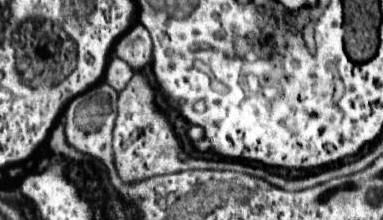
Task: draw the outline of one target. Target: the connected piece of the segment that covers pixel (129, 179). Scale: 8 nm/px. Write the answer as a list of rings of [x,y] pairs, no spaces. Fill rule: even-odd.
[[[135,73],[133,79],[127,83],[127,87],[119,93],[119,99],[117,99],[117,119],[115,119],[115,129],[113,129],[113,157],[115,157],[115,169],[117,169],[117,175],[121,177],[123,183],[137,183],[137,181],[143,181],[143,179],[149,179],[149,177],[155,177],[155,175],[167,175],[167,173],[179,173],[179,171],[187,171],[187,169],[229,169],[229,171],[239,171],[239,173],[247,173],[247,175],[253,175],[253,177],[259,177],[259,179],[265,179],[267,183],[279,187],[279,189],[285,189],[285,191],[303,191],[303,189],[309,189],[311,187],[311,179],[313,175],[309,177],[303,177],[303,179],[285,179],[285,177],[279,177],[279,175],[273,175],[269,173],[265,167],[253,167],[253,165],[245,165],[245,163],[237,163],[237,161],[205,161],[205,159],[187,159],[185,153],[181,151],[181,145],[179,145],[179,139],[177,135],[173,133],[173,125],[169,123],[169,119],[157,109],[157,105],[153,103],[155,99],[155,93],[149,85],[149,81],[141,75],[141,73]]]

